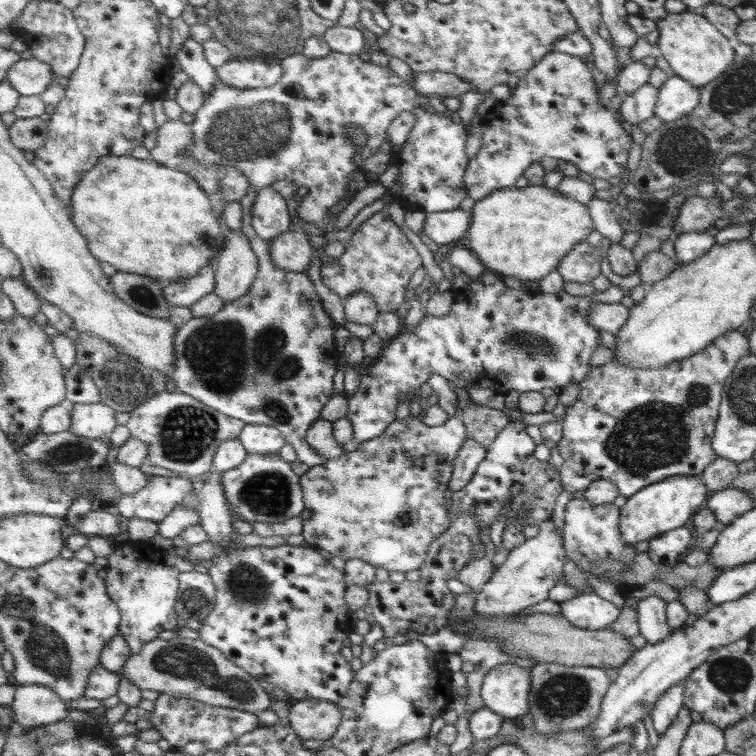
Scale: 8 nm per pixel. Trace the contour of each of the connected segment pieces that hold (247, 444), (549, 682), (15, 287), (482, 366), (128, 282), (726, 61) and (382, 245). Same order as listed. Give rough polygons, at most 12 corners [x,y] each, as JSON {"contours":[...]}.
{"contours":[[[247,424],[238,439],[249,453],[277,454],[286,438],[277,428]],[[539,662],[529,715],[544,736],[598,718],[602,667]],[[5,278],[2,291],[19,314],[33,317],[43,299],[22,278]],[[486,270],[391,340],[348,417],[381,437],[431,374],[499,395],[581,383],[590,296]],[[116,271],[114,294],[135,310],[169,320],[172,304],[157,279]],[[698,11],[656,22],[655,49],[697,88],[736,55]],[[379,211],[357,227],[324,283],[369,293],[381,313],[406,304],[421,266],[401,226]]]}

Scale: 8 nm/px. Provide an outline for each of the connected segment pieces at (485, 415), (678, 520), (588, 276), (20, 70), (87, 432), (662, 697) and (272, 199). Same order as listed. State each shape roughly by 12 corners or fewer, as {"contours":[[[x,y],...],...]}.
{"contours":[[[470,403],[457,416],[467,439],[488,450],[511,420],[495,408]],[[675,475],[627,498],[618,526],[633,545],[689,526],[710,494]],[[578,242],[558,271],[585,284],[599,274],[597,246]],[[35,57],[16,62],[7,79],[23,96],[41,95],[56,80]],[[75,403],[70,432],[110,437],[118,425],[105,403]],[[682,683],[664,690],[650,710],[661,734],[683,704]],[[271,185],[259,189],[252,225],[268,241],[292,228],[289,204]]]}

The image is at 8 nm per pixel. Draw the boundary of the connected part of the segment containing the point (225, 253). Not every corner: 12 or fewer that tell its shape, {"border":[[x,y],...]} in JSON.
{"border":[[243,231],[226,232],[212,264],[224,302],[255,282],[259,259]]}

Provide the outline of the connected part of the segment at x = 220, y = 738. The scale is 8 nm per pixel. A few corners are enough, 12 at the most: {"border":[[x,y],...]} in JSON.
{"border":[[162,694],[147,719],[162,744],[221,751],[260,725],[252,712]]}

